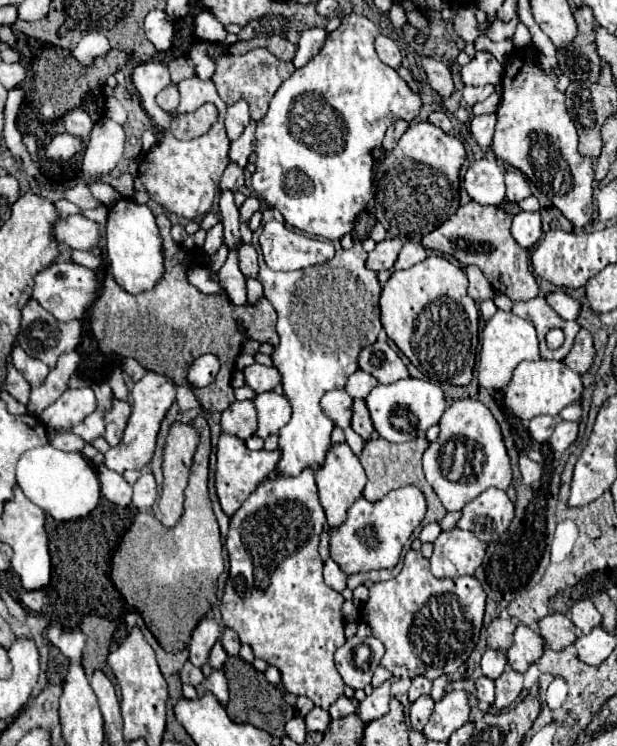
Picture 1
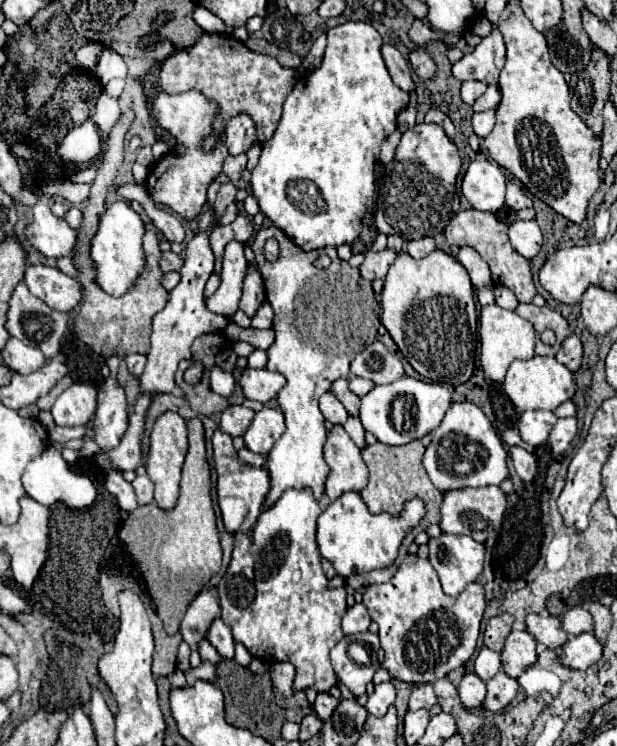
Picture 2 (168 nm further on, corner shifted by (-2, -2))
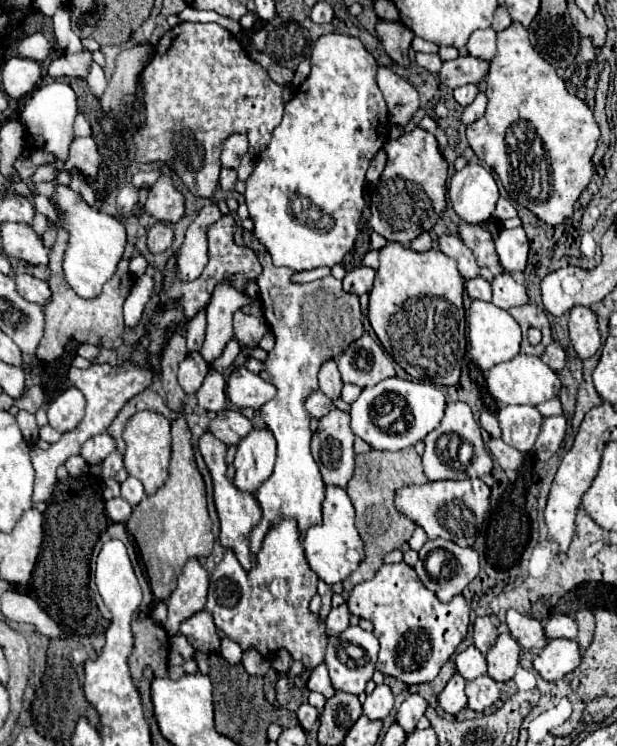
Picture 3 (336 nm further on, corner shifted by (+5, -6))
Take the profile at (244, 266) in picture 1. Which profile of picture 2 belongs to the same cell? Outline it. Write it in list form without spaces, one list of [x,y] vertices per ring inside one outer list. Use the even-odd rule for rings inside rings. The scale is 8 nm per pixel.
[[[248,265],[246,277],[244,277],[244,287],[242,287],[242,297],[240,297],[240,309],[248,317],[254,317],[254,313],[260,307],[260,303],[264,301],[264,297],[266,297],[266,293],[264,293],[262,275],[254,265]]]

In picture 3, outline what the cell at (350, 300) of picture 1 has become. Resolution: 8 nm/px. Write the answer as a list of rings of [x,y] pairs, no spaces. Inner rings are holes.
[[[259,253],[263,273],[257,279],[259,299],[263,303],[263,315],[275,335],[275,347],[269,351],[265,371],[261,377],[277,387],[277,395],[265,403],[259,413],[265,427],[277,441],[277,463],[273,475],[259,487],[255,499],[261,507],[261,521],[251,533],[251,555],[257,555],[261,543],[271,529],[287,515],[297,521],[301,537],[307,529],[321,523],[321,499],[325,499],[325,483],[321,471],[311,455],[311,415],[305,411],[305,399],[311,391],[317,391],[317,373],[325,359],[337,359],[349,343],[363,335],[359,297],[343,291],[341,281],[327,275],[319,281],[295,285],[289,281],[293,271],[289,267],[275,267],[269,253]]]

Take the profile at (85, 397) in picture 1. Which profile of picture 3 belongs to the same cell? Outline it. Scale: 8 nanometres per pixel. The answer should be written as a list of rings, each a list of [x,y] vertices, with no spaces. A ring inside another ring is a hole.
[[[69,387],[47,409],[49,425],[59,433],[67,433],[79,425],[85,415],[85,397],[79,389]]]

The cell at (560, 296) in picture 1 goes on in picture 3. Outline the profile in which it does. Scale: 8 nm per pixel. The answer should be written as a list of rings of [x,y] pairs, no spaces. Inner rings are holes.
[[[501,273],[491,281],[491,287],[493,287],[493,303],[501,309],[511,309],[527,303],[525,285],[515,275]]]

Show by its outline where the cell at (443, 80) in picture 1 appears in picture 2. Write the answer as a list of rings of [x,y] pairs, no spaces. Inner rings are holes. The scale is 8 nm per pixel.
[[[424,49],[412,51],[408,59],[410,59],[410,65],[418,77],[422,77],[422,79],[434,79],[436,77],[436,63],[432,61],[432,57]]]

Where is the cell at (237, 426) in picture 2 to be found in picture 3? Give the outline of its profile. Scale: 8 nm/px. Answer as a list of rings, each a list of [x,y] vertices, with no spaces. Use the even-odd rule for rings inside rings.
[[[223,409],[209,423],[209,431],[221,439],[225,445],[237,445],[253,429],[251,421],[237,409]]]

